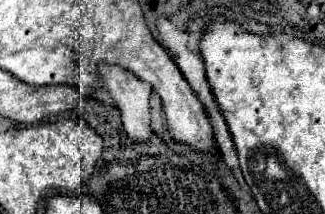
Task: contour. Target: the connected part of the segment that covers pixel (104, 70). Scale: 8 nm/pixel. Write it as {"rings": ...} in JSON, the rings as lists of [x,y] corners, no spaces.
{"rings":[[[98,64],[98,76],[102,78],[102,86],[114,98],[116,106],[122,112],[124,130],[134,142],[148,140],[152,134],[150,126],[150,92],[152,86],[142,82],[132,72],[112,64]]]}

